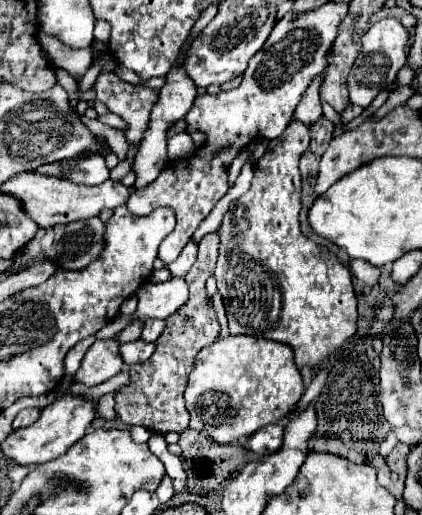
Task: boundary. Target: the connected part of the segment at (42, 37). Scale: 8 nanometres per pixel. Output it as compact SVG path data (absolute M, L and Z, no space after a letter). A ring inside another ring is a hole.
M39 32L39 44L47 60L57 68L67 70L75 82L79 82L83 74L89 70L89 66L93 64L93 46L83 49L69 48L58 38L47 36L43 32Z

